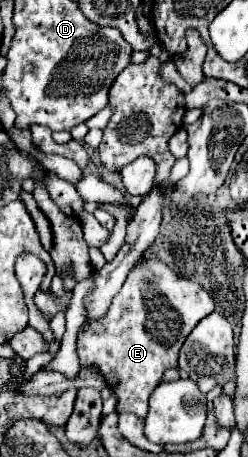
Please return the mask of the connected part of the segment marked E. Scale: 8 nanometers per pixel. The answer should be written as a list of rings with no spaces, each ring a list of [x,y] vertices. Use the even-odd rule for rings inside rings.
[[[142,257],[128,279],[124,281],[122,289],[112,299],[104,319],[96,319],[92,327],[82,327],[78,331],[78,357],[82,367],[96,365],[106,379],[106,385],[116,393],[118,413],[134,413],[140,419],[148,413],[148,397],[152,395],[154,387],[160,383],[166,369],[178,365],[178,351],[188,337],[188,333],[196,327],[196,323],[214,311],[214,301],[198,283],[176,275],[164,261],[160,259],[146,259]]]

